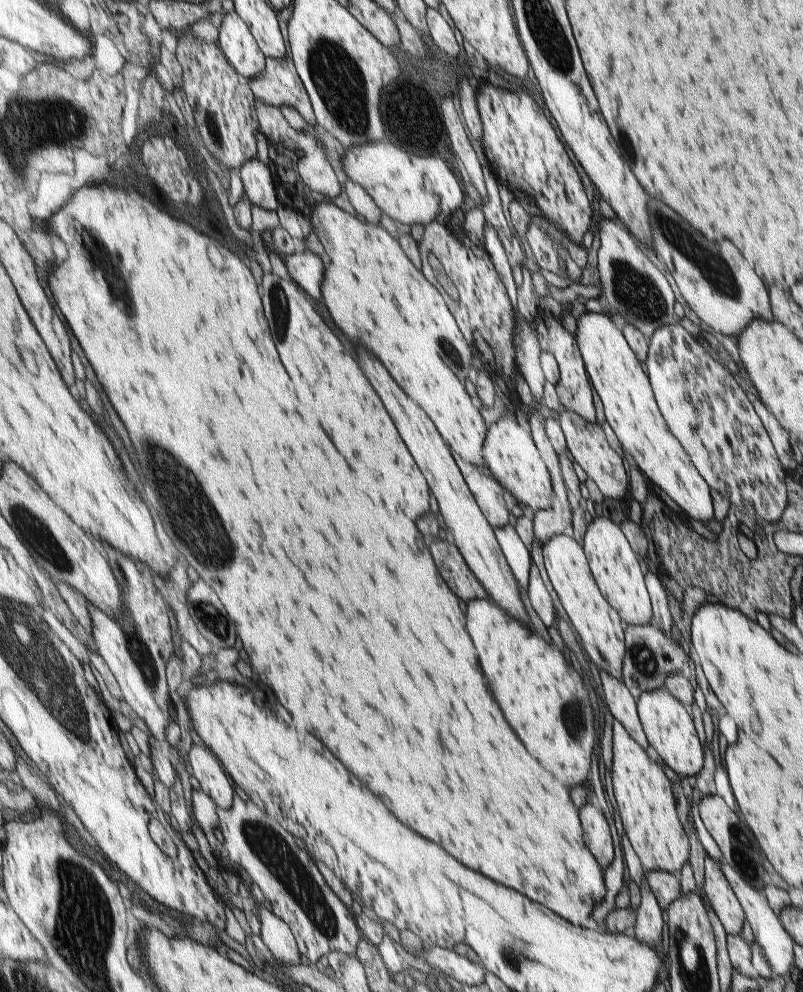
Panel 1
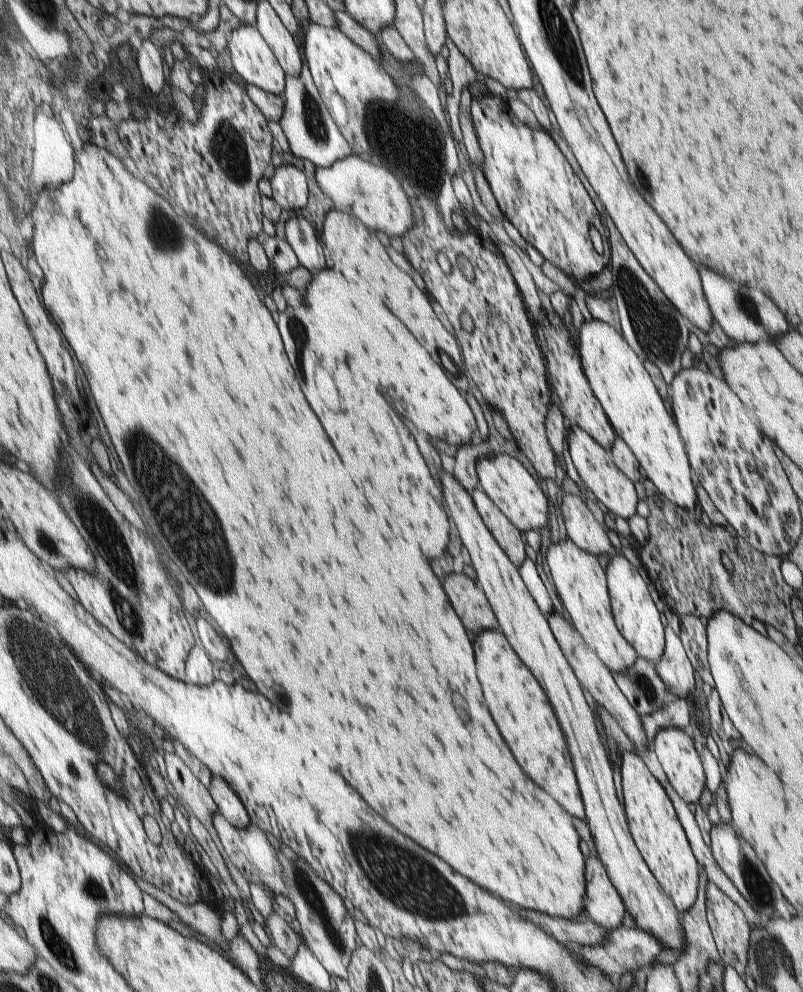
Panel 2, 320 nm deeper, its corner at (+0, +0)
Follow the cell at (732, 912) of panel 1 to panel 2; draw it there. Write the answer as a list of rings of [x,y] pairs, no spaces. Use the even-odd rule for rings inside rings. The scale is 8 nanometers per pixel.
[[[706,881],[705,914],[716,951],[723,966],[729,965],[739,976],[745,972],[745,954],[750,944],[749,926],[744,911],[722,890]]]

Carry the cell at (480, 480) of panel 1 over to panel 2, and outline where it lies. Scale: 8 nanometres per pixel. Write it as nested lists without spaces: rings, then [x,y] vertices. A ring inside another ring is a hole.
[[[477,487],[475,491],[471,492],[470,496],[483,524],[488,528],[511,564],[518,569],[526,559],[525,554],[523,554],[521,534],[517,532],[509,518],[497,508],[481,488]]]

